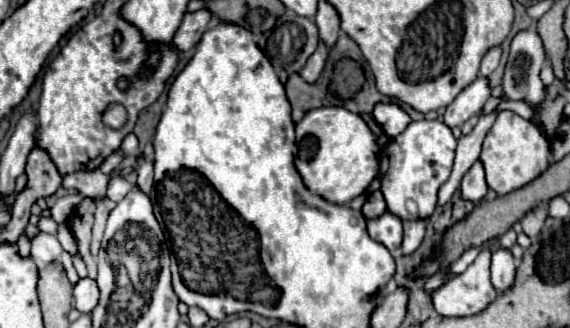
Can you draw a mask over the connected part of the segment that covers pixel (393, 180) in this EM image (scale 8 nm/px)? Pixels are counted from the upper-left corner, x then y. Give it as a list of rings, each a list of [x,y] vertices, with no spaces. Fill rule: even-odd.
[[[440,120],[410,122],[408,128],[392,138],[380,156],[380,192],[388,210],[402,220],[428,218],[436,208],[438,188],[448,180],[454,164],[456,138],[452,130]]]

